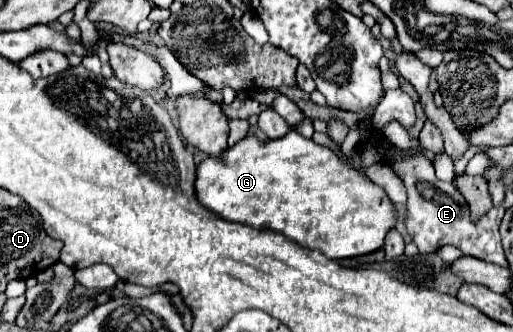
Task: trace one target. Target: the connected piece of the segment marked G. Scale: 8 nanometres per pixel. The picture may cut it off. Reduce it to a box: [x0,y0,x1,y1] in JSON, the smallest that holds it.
[195,130,397,260]

